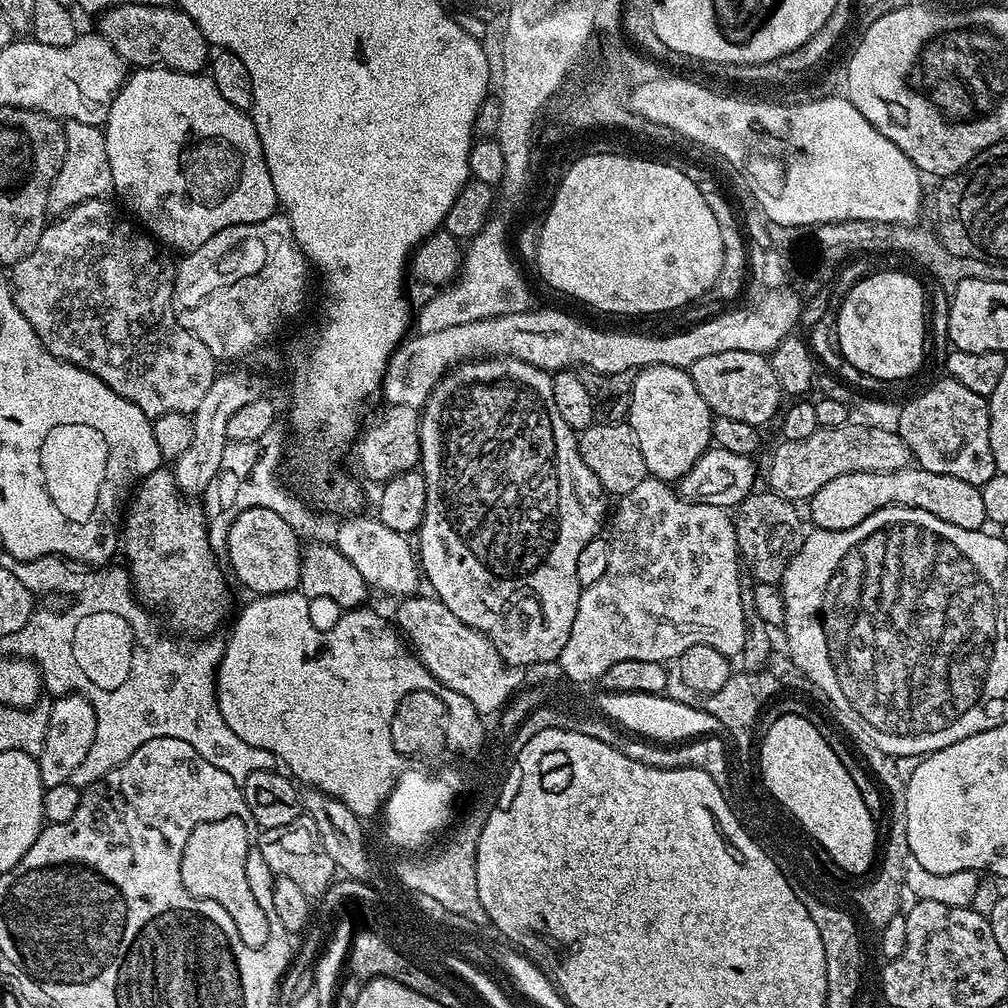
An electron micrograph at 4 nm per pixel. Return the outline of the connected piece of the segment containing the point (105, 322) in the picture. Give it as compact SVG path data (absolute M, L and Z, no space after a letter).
M104 198L87 200L71 208L65 216L53 219L45 227L42 238L38 238L38 246L34 246L32 253L26 258L22 258L11 269L12 298L18 306L18 310L22 310L26 322L30 322L30 326L34 326L34 334L38 334L38 338L42 338L46 350L50 350L50 354L54 354L59 360L65 360L94 374L99 380L106 382L106 386L110 386L110 390L114 390L114 394L122 394L122 398L134 402L138 406L138 410L142 410L142 414L146 414L149 418L171 412L191 416L198 410L202 398L206 398L206 390L210 390L210 386L216 381L218 362L214 358L214 354L210 354L210 350L206 350L206 345L198 342L194 333L180 325L174 314L172 295L176 281L176 264L168 261L159 252L161 249L151 235L145 234L139 227L132 228L133 221L131 219L123 220L120 217L121 209L119 207L116 209L114 205L107 204L108 202Z

